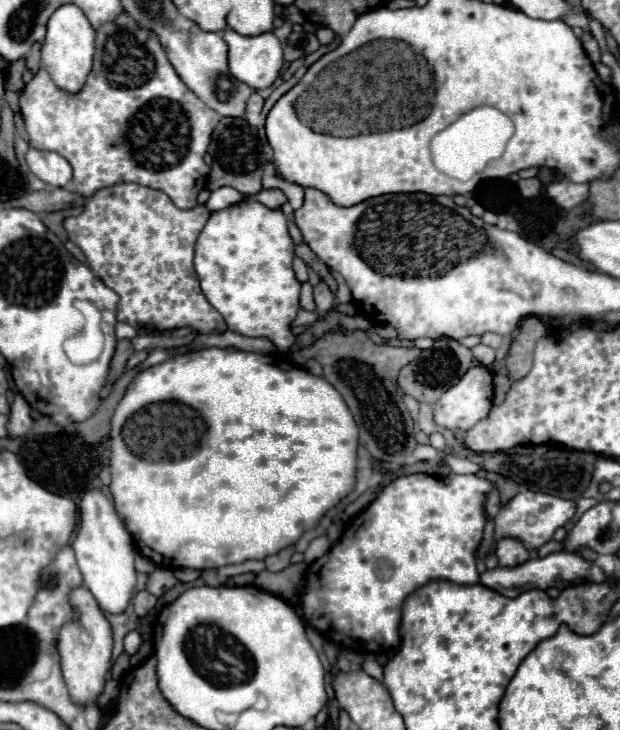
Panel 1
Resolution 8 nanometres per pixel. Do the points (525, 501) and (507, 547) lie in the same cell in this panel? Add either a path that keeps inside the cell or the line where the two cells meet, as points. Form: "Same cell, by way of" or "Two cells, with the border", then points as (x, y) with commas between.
Two cells, with the border (496, 542), (500, 540), (500, 538), (505, 537), (519, 538), (527, 546), (527, 549), (531, 551)

